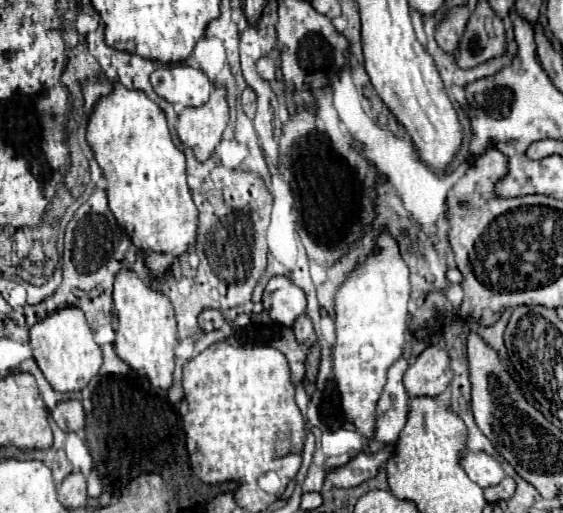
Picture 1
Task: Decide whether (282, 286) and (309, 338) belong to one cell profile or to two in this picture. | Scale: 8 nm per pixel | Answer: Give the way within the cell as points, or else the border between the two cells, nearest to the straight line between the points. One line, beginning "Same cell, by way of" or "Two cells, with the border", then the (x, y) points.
Two cells, with the border (292, 328), (294, 326), (294, 323), (296, 322), (296, 319), (300, 315), (305, 314)

